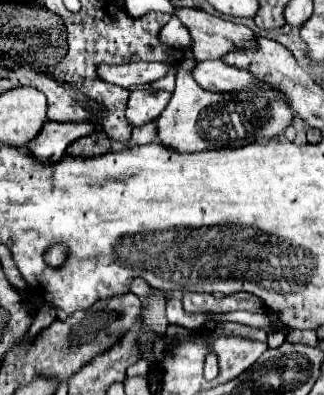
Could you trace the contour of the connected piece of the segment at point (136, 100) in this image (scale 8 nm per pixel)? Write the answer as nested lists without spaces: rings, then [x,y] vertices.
[[[153,88],[133,90],[127,102],[127,120],[133,126],[141,126],[149,120],[157,120],[157,116],[167,106],[167,102],[169,102],[167,92],[161,94],[161,90],[153,90]]]

